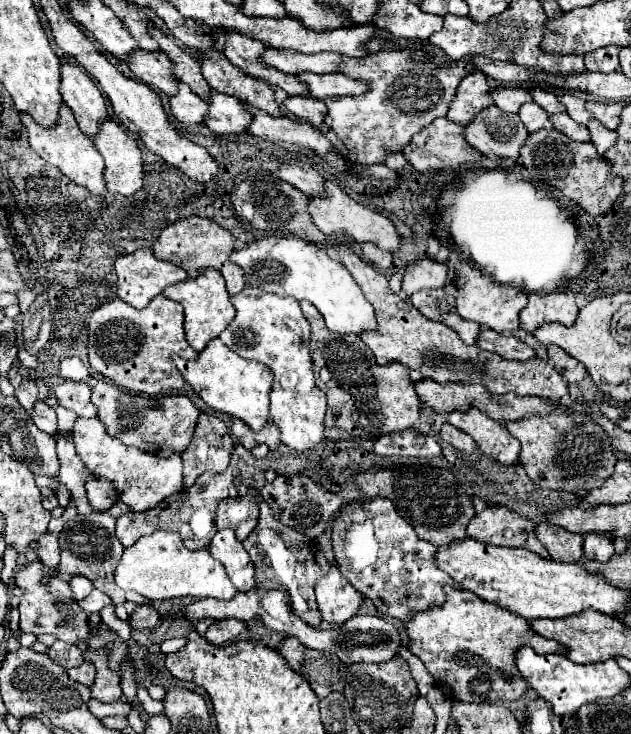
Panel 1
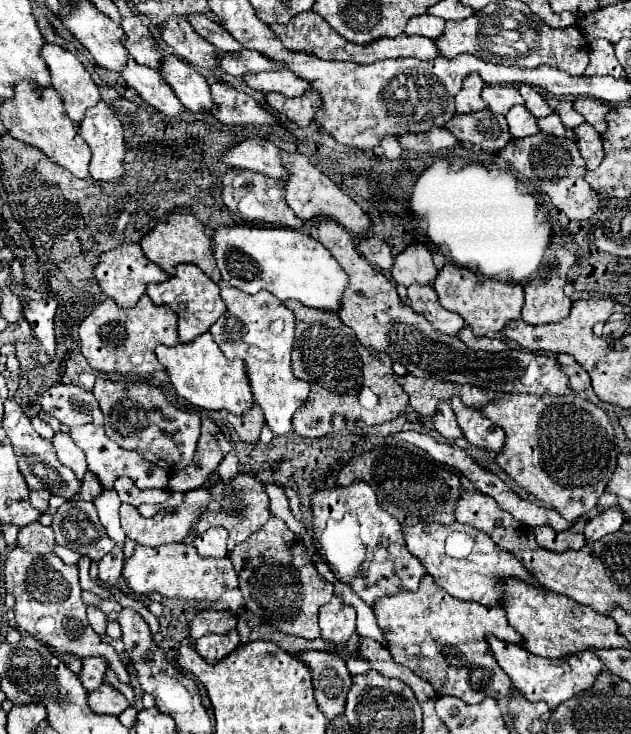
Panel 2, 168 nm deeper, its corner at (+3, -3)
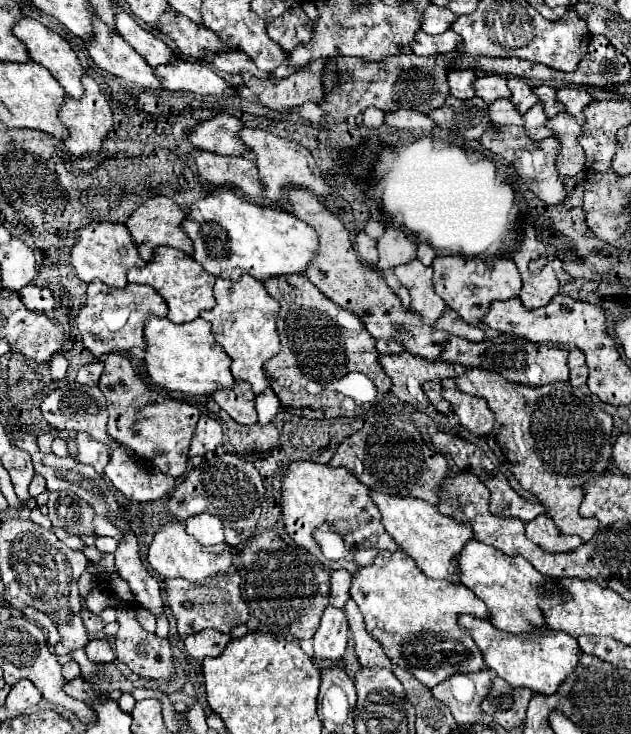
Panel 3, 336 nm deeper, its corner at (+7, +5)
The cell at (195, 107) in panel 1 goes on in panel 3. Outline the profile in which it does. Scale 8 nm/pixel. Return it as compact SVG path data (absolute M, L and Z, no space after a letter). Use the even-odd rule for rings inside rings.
M93 18L93 28L95 40L87 44L87 50L101 70L147 90L161 90L161 80L157 80L153 68L141 60L141 54L137 54L133 46L99 18Z

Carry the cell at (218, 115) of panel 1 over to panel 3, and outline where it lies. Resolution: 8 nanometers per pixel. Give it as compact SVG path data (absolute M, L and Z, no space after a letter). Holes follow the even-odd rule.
M121 6L117 10L117 32L147 60L151 68L157 68L161 64L171 64L175 60L173 50L159 40L157 36L151 34L151 30L143 28L137 20L133 20Z

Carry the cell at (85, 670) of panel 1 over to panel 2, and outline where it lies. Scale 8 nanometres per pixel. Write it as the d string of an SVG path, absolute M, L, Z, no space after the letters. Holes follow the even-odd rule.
M89 656L83 660L83 672L81 672L81 682L83 686L91 692L95 688L99 688L99 684L103 682L103 676L109 668L109 662L101 656Z

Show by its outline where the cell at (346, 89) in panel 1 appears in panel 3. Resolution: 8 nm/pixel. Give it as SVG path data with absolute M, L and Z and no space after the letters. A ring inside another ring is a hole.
M233 50L233 52L221 52L221 54L211 54L209 52L205 56L205 62L213 64L215 70L227 72L227 74L243 74L243 72L249 72L249 74L253 74L257 78L265 78L265 80L271 80L273 78L273 74L261 72L253 64L253 60L249 60L249 56L245 56L243 52L237 52L237 50Z

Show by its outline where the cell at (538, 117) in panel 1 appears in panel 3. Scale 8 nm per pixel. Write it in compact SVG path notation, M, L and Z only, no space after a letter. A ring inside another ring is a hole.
M495 100L489 106L491 112L491 120L493 124L515 124L515 126L523 126L523 116L517 112L517 108L513 108L511 100Z

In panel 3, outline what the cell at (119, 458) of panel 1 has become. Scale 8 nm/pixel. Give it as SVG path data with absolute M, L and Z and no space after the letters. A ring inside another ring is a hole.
M79 432L77 434L77 448L79 448L77 462L93 466L95 472L99 476L103 476L103 468L109 462L109 456L113 454L113 452L109 452L109 446L93 440L91 436L85 436L85 432Z

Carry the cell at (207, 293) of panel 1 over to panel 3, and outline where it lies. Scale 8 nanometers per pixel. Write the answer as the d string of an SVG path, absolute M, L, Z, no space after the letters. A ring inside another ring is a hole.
M169 246L157 248L155 258L145 268L131 268L131 272L127 272L127 278L129 278L129 282L147 284L147 286L155 288L169 306L167 318L175 324L191 322L191 320L199 318L199 314L203 310L209 310L215 304L215 296L213 296L215 276L205 272L201 268L201 264L197 264L191 256L183 254L181 250L173 250Z

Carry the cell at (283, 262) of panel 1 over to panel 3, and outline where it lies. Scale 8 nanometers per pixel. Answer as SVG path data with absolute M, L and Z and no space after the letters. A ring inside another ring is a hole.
M217 188L215 194L195 202L183 230L193 240L193 258L213 276L229 280L239 280L243 274L251 274L261 282L287 274L305 274L319 248L317 232L309 224L283 210L255 206L229 188Z

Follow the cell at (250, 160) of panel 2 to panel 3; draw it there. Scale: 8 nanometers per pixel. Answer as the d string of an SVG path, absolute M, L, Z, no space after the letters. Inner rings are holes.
M219 114L199 126L195 126L189 134L189 142L207 152L223 154L223 156L247 156L249 148L237 140L237 132L241 132L243 122L239 118Z

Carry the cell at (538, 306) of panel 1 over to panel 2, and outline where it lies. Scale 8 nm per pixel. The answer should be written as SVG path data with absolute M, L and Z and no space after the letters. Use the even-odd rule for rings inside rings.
M547 268L543 274L531 278L525 284L525 306L521 320L529 324L557 322L569 316L571 300L565 296L565 276L559 268Z

